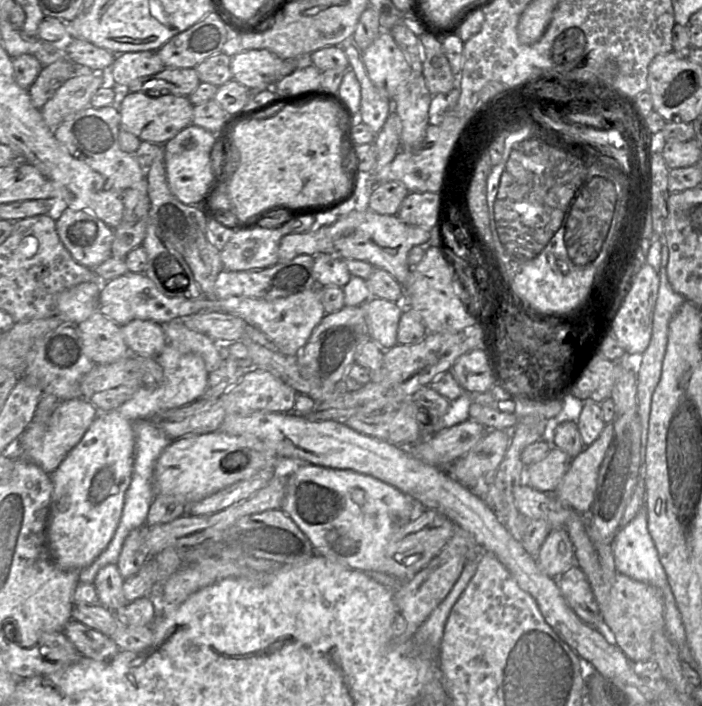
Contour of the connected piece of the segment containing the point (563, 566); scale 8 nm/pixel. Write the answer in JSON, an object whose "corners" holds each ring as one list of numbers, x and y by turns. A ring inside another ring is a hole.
{"corners":[[565,528,552,529,541,545,535,560,540,569,556,577,575,564,575,550]]}

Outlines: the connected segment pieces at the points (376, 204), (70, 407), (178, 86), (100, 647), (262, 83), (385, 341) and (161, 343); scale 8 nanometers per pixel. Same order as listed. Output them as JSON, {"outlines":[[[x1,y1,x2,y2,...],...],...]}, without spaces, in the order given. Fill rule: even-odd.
{"outlines":[[[400,181,379,182,373,187,368,207,379,214,396,215,408,193,407,188]],[[83,398,60,401,47,421,33,419,18,438,20,457,39,466,51,475,72,448,80,441,99,410]],[[164,68,157,74,132,81,125,92,140,92,149,96,189,96,201,83,195,68]],[[75,619,66,624,63,632,82,657,108,661,121,651,110,637]],[[266,49,244,50,231,57,233,80,250,91,262,91,280,79,283,59]],[[375,297,369,298,361,306,366,315,371,340,383,351,396,346,398,323,404,311,403,306]],[[135,319,120,325,126,345,132,355,155,357,167,344,161,324]]]}

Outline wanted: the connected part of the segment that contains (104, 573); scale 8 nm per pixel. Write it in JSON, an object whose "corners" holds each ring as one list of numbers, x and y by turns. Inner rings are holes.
{"corners":[[108,564,100,569,93,582,99,603,113,612,124,607,128,602,124,595,123,583,124,579,117,565]]}

